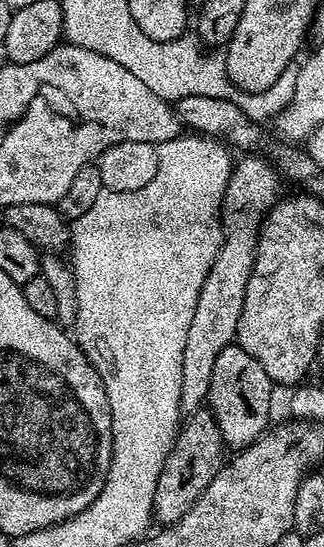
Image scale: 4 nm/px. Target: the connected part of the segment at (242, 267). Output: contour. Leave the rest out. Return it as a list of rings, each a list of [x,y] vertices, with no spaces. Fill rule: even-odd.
[[[258,153],[247,154],[250,155],[247,159],[242,159],[239,163],[237,160],[233,164],[222,198],[222,244],[200,291],[192,325],[188,325],[188,342],[184,345],[184,369],[180,369],[180,405],[186,413],[196,411],[207,402],[216,357],[220,357],[223,349],[235,342],[262,221],[266,212],[273,209],[280,198],[279,172],[254,154]]]

